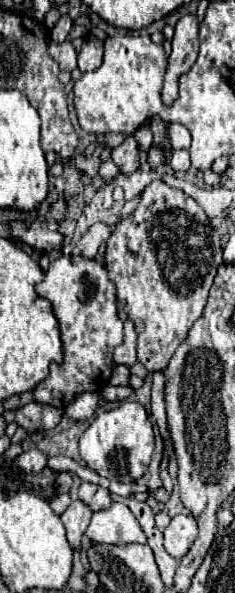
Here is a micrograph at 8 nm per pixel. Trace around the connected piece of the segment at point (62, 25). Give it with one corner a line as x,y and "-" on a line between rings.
62,16
58,20
58,24
52,28
52,40
54,42
64,42
68,38
70,28
72,28
72,18
70,16

